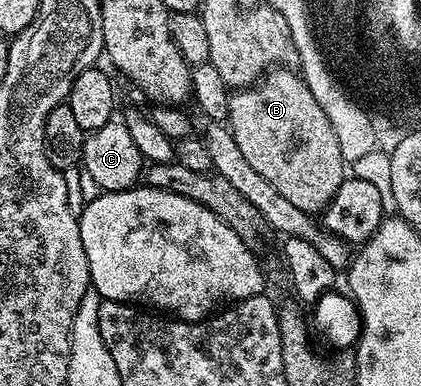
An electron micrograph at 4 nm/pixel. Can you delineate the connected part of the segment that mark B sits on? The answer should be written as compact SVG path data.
M274 70L257 86L235 91L229 97L228 129L245 161L275 188L283 200L309 214L321 213L329 206L343 182L344 163L328 118L324 118L324 110L320 110L316 98L312 98L312 90L308 90L301 75L290 70Z

